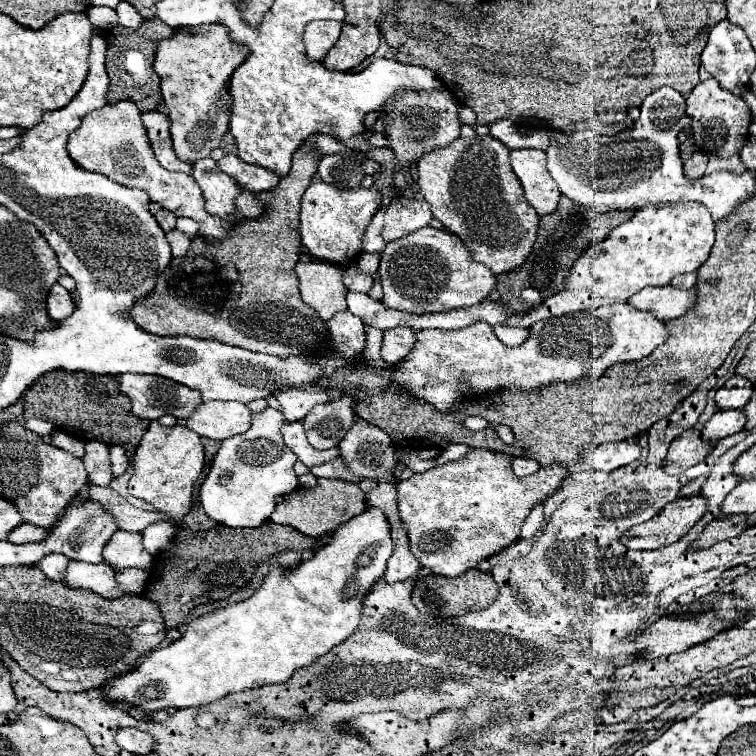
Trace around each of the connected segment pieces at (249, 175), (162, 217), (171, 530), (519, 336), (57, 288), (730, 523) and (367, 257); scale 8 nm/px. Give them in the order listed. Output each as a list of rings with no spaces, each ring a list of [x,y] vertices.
[[[224,155],[220,161],[218,161],[218,167],[232,175],[238,185],[242,185],[244,189],[248,191],[268,191],[270,187],[274,187],[280,179],[270,173],[268,169],[262,169],[262,167],[256,167],[256,165],[250,165],[250,163],[244,163],[240,157],[236,155]]]
[[[154,209],[154,217],[156,217],[158,225],[160,225],[164,231],[174,229],[174,225],[176,225],[176,215],[170,213],[170,211],[166,211],[166,209]]]
[[[158,521],[150,527],[146,527],[144,531],[144,549],[150,555],[156,555],[160,551],[164,551],[168,547],[168,543],[172,543],[172,537],[178,533],[178,525],[170,523],[170,521]]]
[[[496,325],[494,327],[496,337],[504,343],[504,345],[522,345],[528,339],[528,329],[520,329],[520,327],[506,327],[506,325]]]
[[[54,283],[48,295],[48,315],[52,317],[52,321],[58,323],[64,321],[72,311],[74,311],[74,303],[70,299],[70,293],[60,283]]]
[[[730,515],[730,517],[718,517],[714,519],[706,529],[704,533],[696,539],[694,547],[692,549],[708,549],[712,547],[714,543],[720,543],[724,539],[730,539],[730,537],[736,537],[740,535],[742,531],[748,529],[748,519],[746,515]]]
[[[360,253],[358,263],[366,274],[374,275],[378,271],[380,256],[376,253]]]

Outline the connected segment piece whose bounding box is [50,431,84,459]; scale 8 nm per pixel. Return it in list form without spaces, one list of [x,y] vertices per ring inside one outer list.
[[[62,431],[54,433],[52,439],[50,439],[50,443],[52,443],[54,447],[60,447],[60,449],[64,449],[64,451],[80,457],[80,459],[84,457],[84,443],[82,443],[80,439],[76,439],[76,437],[68,435],[68,433],[62,433]]]

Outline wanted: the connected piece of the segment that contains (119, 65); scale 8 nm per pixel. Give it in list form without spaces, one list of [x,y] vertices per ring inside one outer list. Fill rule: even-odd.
[[[148,19],[138,29],[126,29],[124,25],[116,25],[104,31],[104,39],[108,43],[106,51],[106,71],[110,77],[108,101],[134,101],[140,111],[154,111],[162,103],[160,79],[152,67],[156,43],[162,37],[170,37],[174,33],[172,27],[162,23],[160,19]]]

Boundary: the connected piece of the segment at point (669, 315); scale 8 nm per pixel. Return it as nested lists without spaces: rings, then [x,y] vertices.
[[[662,285],[662,287],[644,287],[644,291],[632,295],[628,303],[642,311],[652,311],[664,321],[670,321],[692,309],[696,299],[698,291],[694,287],[676,289],[672,285]]]

